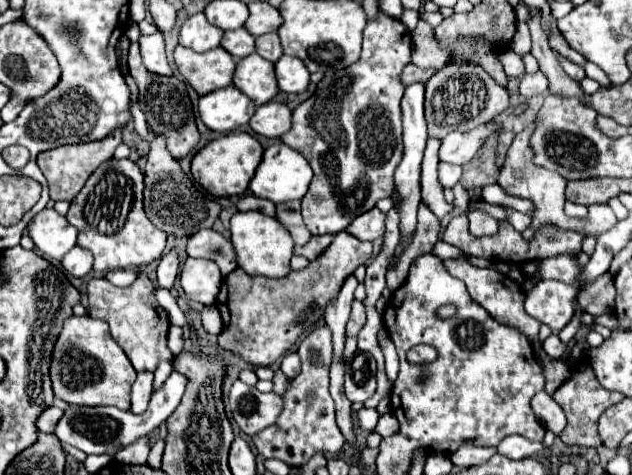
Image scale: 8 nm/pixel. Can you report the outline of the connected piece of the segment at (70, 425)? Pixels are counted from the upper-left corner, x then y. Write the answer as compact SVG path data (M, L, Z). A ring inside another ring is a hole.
M172 371L162 387L158 387L152 393L150 407L142 415L134 415L132 411L120 411L116 407L78 407L70 405L60 421L54 427L54 435L60 439L60 443L68 443L88 455L116 455L120 449L130 445L134 439L158 429L166 417L178 407L178 401L182 399L182 393L186 389L186 377L182 377L178 371Z

